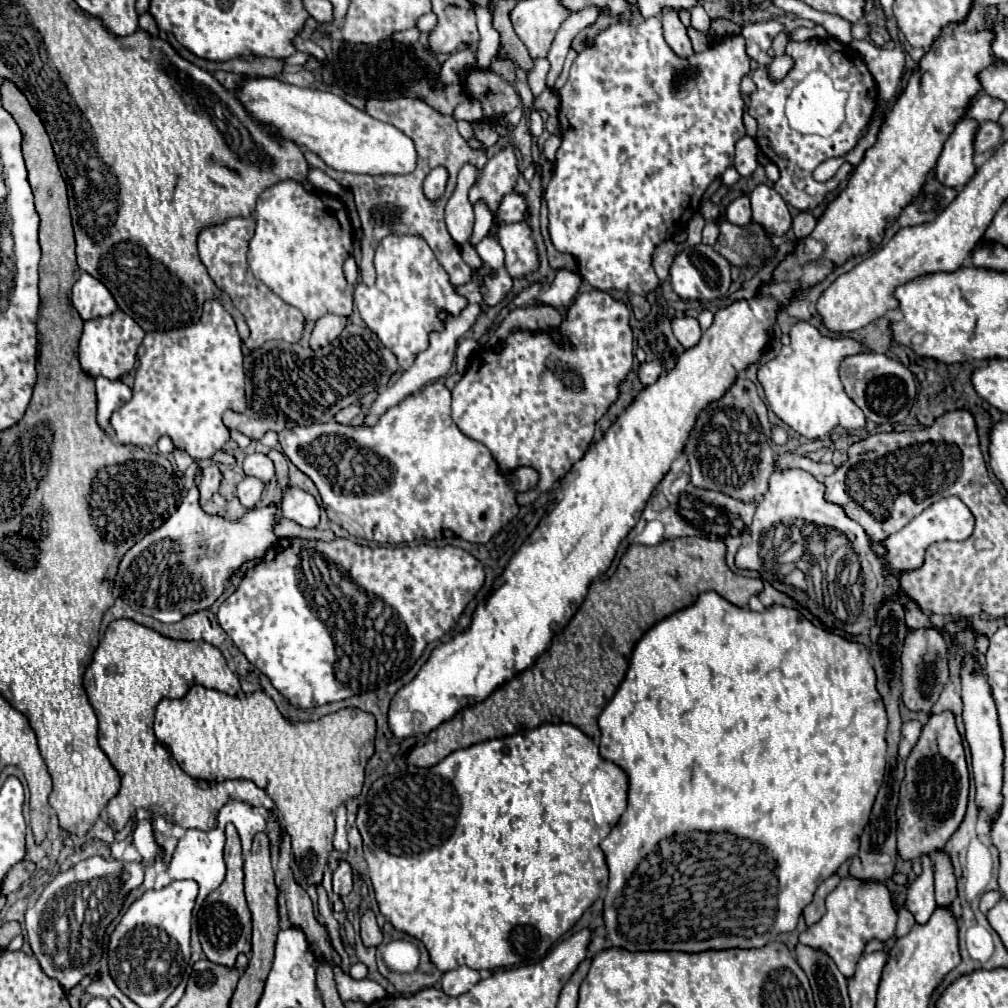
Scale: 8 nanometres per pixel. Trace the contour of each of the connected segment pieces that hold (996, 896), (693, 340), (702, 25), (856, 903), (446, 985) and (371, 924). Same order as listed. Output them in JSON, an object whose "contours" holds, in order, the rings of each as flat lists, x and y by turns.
{"contours":[[[986,892,982,898,980,898,980,910,986,914,990,908,994,908,996,906,996,902,1000,900,1002,896,1000,896,1000,892]],[[676,318,672,320,672,330,674,330,674,336,680,340,680,344,684,348,692,348,700,342,700,336,702,336,702,330,698,326,698,320,696,318]],[[702,6,692,8,692,26,694,26,696,30,700,30,700,32,708,32,710,28,710,18,708,18,708,14,704,12]],[[856,878,842,880,832,894,826,898,826,914,820,922,810,926,800,934,798,942,804,946,812,946,814,950,824,950,838,966,838,970,850,978,856,970,860,954,872,938,888,940,896,930,896,910,892,908,892,898,888,888,882,882,862,882]],[[460,966,458,970,442,974,442,990,448,996,460,996,466,994,476,982,480,980,480,974,468,966]],[[366,910,360,918,360,936,362,936,364,946,378,946,382,942,382,932,376,924,372,910]]]}

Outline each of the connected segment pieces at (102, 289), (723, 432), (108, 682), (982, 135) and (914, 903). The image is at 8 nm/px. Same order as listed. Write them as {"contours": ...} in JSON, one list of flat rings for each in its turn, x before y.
{"contours":[[[82,272,72,288,72,304,82,316,82,320,92,320,100,316,108,316,116,312,116,300,108,292,108,288,92,278,90,274]],[[738,376,720,400,710,402,698,416,686,444,684,454,690,462,690,478,694,486,728,494,740,502,758,504,768,490,768,478,774,472,774,450,770,440,772,428,766,406,756,392,754,382]],[[114,620,104,638,100,640,98,650,94,652,94,660,88,666,86,674,83,678,83,687,88,694,88,700,96,712,98,718,98,744,102,748,102,752,108,756,108,760,112,762,112,766,118,770,120,780,122,780,122,788,120,792,108,802,108,824,114,832,120,832,126,822,136,814,138,808,144,810,158,810,158,814,162,814,168,822,174,822,182,828,198,828,198,830,212,830,216,828,216,816,218,810,232,798,232,800,242,800,248,802,250,806,256,808,266,808,266,810,276,810,274,802,270,800,270,796,258,788,254,782,250,780,228,780,224,784,212,784,212,782,204,782,204,780,194,780,192,776,188,776,186,772,180,770,180,766,174,762,174,758,170,756,168,748,154,742,154,710,158,706,158,702,162,698,180,699,190,690,190,686,200,684,204,688,212,688,230,696,236,696,240,692,240,680,238,676,228,668,222,652,216,646,210,646,208,642,178,642,172,638,164,638,158,632,140,626,132,620]],[[984,122,976,134,976,154,986,154,994,150,1004,140,1004,130,998,122]],[[922,856,922,868,924,868,924,872,916,878,916,882,908,888,908,894,906,894,906,908,912,912,912,916,916,918,918,924,928,922,936,910,934,872,930,868,928,856]]]}

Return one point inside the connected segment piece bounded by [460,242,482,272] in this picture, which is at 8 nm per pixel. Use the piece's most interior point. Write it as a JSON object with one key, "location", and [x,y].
{"location":[469,255]}

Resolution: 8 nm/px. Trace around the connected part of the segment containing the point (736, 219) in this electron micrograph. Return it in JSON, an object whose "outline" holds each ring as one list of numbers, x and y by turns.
{"outline":[[740,196,740,198,732,200,732,202,724,208,724,212,726,212,726,220,728,220,728,222,732,222,732,224,736,224,736,226,748,224,750,218,752,218,752,210,750,210,750,200,748,200,748,196]]}

